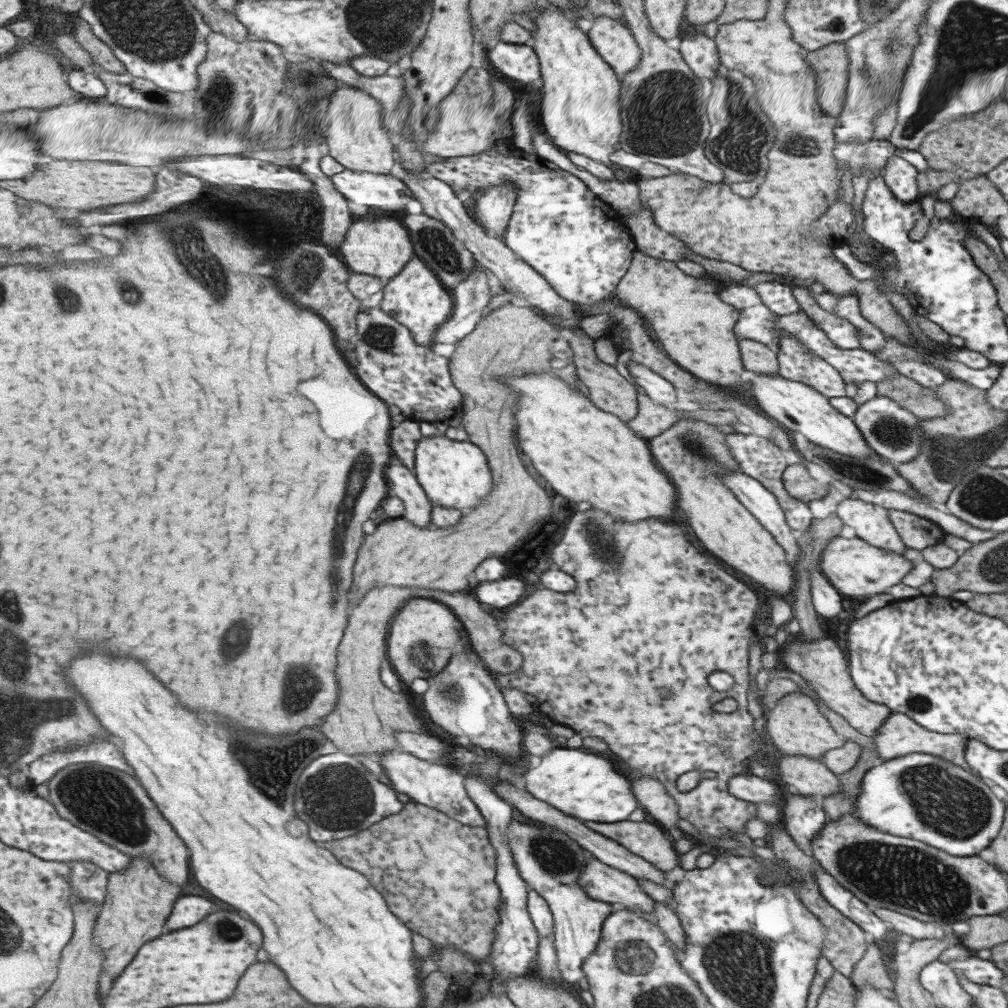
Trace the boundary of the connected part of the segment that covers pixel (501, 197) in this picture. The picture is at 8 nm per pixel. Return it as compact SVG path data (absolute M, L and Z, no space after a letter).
M509 183L489 185L475 197L475 212L472 212L471 216L481 228L490 228L495 233L495 238L503 239L515 196L517 191Z

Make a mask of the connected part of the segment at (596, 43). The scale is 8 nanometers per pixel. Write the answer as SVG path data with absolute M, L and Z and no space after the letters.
M601 13L592 20L586 36L616 76L623 78L640 63L641 50L631 31L619 19Z

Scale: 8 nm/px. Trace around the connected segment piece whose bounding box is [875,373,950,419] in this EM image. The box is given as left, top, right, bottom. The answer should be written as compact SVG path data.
M901 373L877 381L875 396L889 397L898 404L902 403L903 408L921 419L943 416L950 410L936 396L935 389L919 385Z

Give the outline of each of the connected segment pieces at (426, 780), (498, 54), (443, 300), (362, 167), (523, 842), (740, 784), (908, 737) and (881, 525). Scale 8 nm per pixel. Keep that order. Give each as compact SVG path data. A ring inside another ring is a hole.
M403 750L382 753L379 758L379 765L395 792L402 792L411 801L443 812L445 816L460 821L465 826L486 826L485 819L467 796L463 785L464 775L458 770L438 764L427 764L417 757L405 754Z
M498 40L486 51L486 59L507 80L527 84L539 78L540 66L537 66L535 53L528 45Z
M417 257L404 265L404 268L391 280L384 282L382 301L379 308L394 317L401 325L411 330L416 342L421 345L433 345L433 332L447 319L451 308L451 298L447 294L443 284L427 265L424 265Z
M340 82L337 92L331 96L326 116L323 120L325 139L329 154L346 169L373 174L389 174L393 166L393 146L387 140L379 120L379 102L363 90Z
M511 819L505 838L509 844L509 852L518 876L529 884L541 898L544 898L549 912L553 916L552 937L556 951L556 968L563 980L575 984L583 974L581 968L585 959L593 954L600 942L601 926L604 920L617 908L605 901L593 900L585 895L578 884L581 868L585 866L587 851L575 840L571 840L565 832L547 825L547 823L531 822L526 824Z
M735 776L729 780L728 784L731 784L728 790L733 796L753 805L772 804L777 798L776 785L772 784L767 777Z
M891 713L873 738L878 756L885 761L898 758L899 756L919 753L939 756L957 766L963 766L965 769L969 768L968 764L964 762L964 748L967 746L967 743L959 733L941 734L931 732L929 729L917 724L912 717L901 713Z
M850 496L838 502L836 515L843 524L853 528L855 536L868 546L901 555L905 552L900 536L889 522L887 508Z

